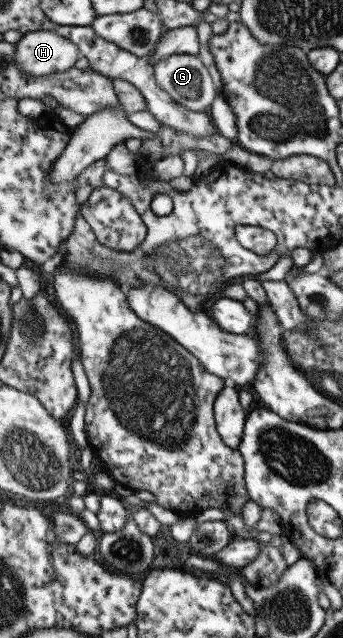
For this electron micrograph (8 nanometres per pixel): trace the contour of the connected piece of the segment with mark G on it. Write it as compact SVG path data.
M181 53L163 57L153 64L153 74L175 102L195 112L207 112L220 93L198 55Z

